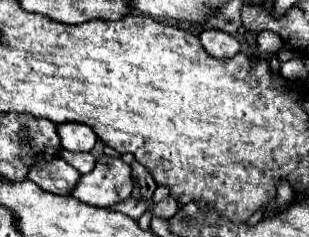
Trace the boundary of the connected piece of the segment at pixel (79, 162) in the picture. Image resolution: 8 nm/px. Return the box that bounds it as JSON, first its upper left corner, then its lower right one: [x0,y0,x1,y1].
[58,150,96,174]

